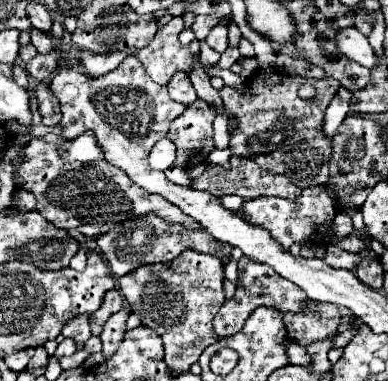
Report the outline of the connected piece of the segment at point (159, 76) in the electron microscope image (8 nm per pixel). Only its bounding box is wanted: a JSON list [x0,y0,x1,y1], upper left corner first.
[132,17,200,85]

